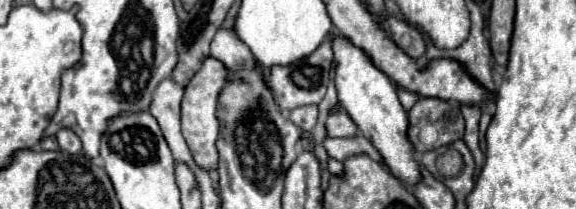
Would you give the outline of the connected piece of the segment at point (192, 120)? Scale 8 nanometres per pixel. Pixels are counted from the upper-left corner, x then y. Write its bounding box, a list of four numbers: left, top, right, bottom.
[181,57,229,171]

